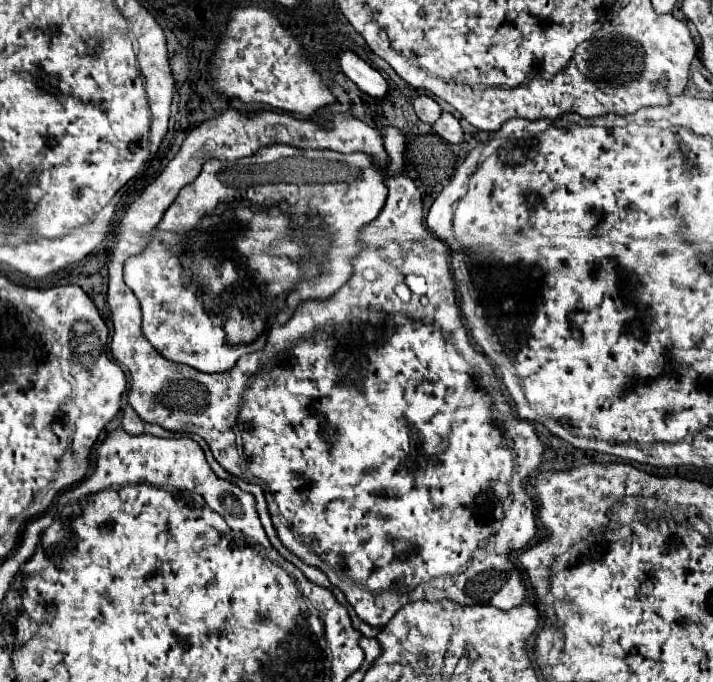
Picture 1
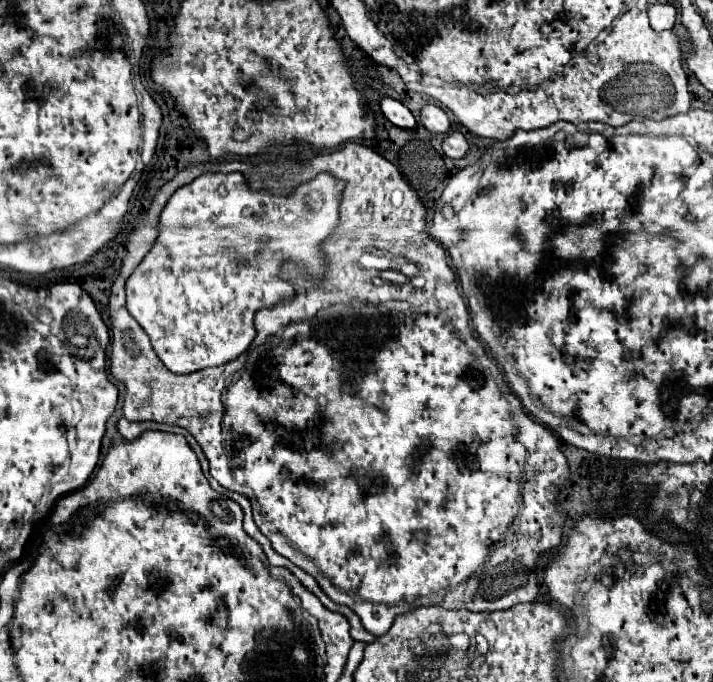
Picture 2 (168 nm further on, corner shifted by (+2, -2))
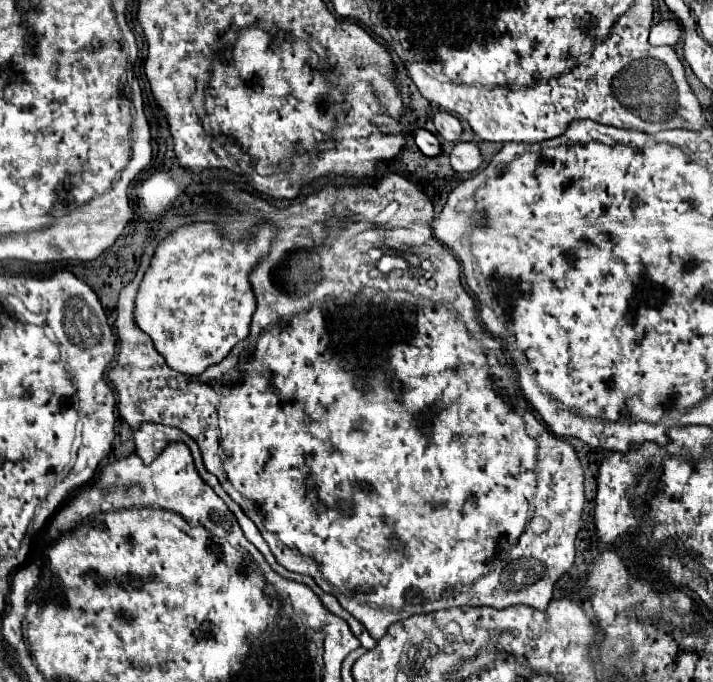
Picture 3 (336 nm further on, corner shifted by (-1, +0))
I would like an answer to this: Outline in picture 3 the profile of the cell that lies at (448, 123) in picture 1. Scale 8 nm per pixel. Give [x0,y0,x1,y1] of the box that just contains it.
[450,142,482,174]

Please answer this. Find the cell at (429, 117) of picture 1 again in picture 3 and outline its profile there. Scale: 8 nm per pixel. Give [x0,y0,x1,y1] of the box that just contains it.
[434,112,462,142]

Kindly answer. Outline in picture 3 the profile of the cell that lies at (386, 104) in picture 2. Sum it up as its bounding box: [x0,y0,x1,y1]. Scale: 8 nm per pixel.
[414,128,442,158]

